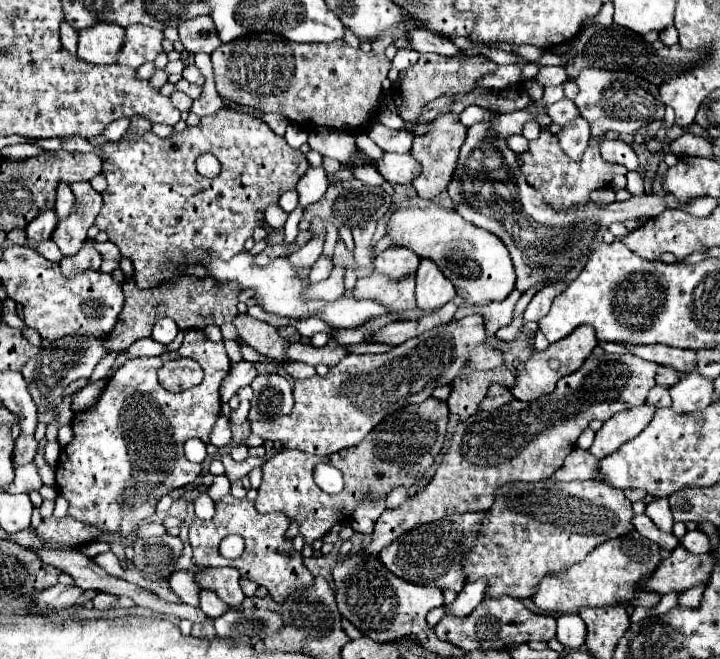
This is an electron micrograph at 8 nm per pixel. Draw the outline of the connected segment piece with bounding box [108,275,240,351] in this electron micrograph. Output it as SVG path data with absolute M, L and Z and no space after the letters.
M178 275L174 277L172 283L164 283L152 289L138 289L136 281L128 279L122 285L122 289L126 295L126 303L122 313L118 315L118 323L108 335L110 351L126 349L134 341L142 337L150 337L150 331L160 317L172 317L180 329L204 329L208 325L222 325L226 321L232 321L238 315L236 311L238 293L240 293L238 287L234 287L234 283L226 283L226 287L218 287L218 283L214 283L214 279L210 277L200 279L190 275Z

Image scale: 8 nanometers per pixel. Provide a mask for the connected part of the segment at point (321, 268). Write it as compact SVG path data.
M320 255L320 259L314 263L314 267L312 267L312 271L310 271L310 281L312 283L318 283L318 281L322 281L322 279L328 279L330 277L330 271L332 271L332 257L328 257L328 255Z

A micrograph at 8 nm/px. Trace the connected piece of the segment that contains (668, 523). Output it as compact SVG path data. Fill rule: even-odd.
M654 499L652 503L648 503L646 515L648 515L662 531L672 531L674 521L672 521L672 513L670 513L668 499Z

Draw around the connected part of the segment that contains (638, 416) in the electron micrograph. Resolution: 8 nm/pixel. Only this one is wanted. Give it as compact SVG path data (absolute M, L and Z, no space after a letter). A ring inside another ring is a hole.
M642 403L638 407L632 407L628 411L610 417L596 433L596 439L588 451L598 459L614 453L622 443L634 439L652 421L654 411L656 407Z

